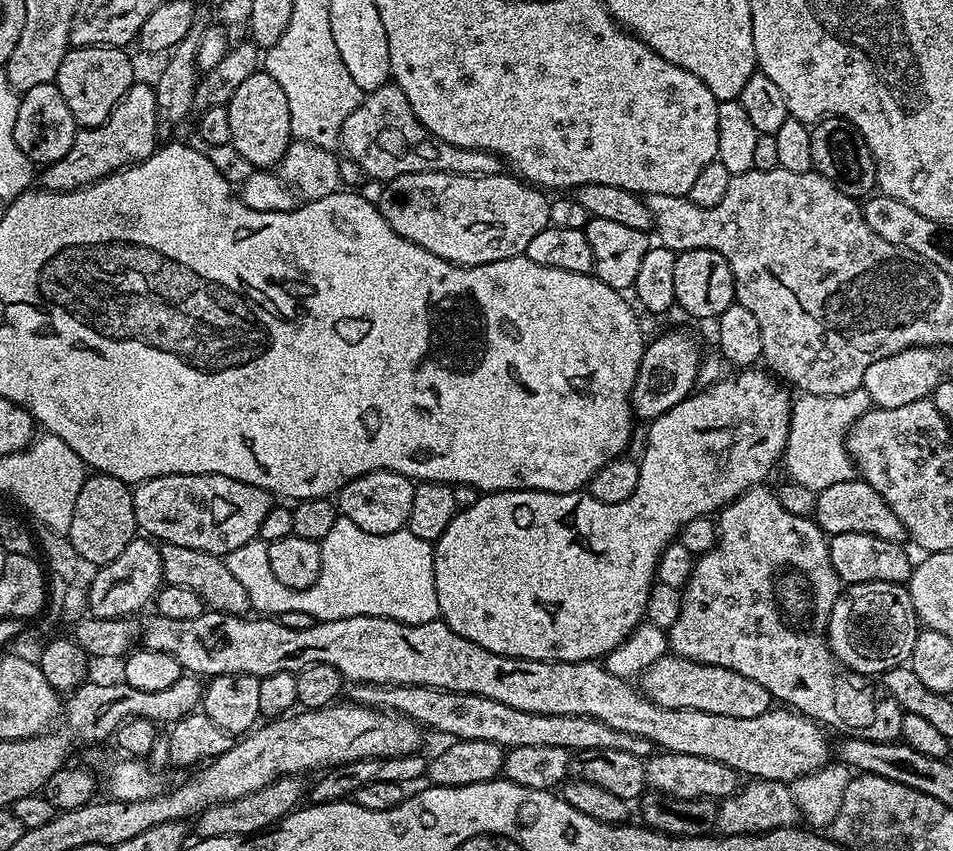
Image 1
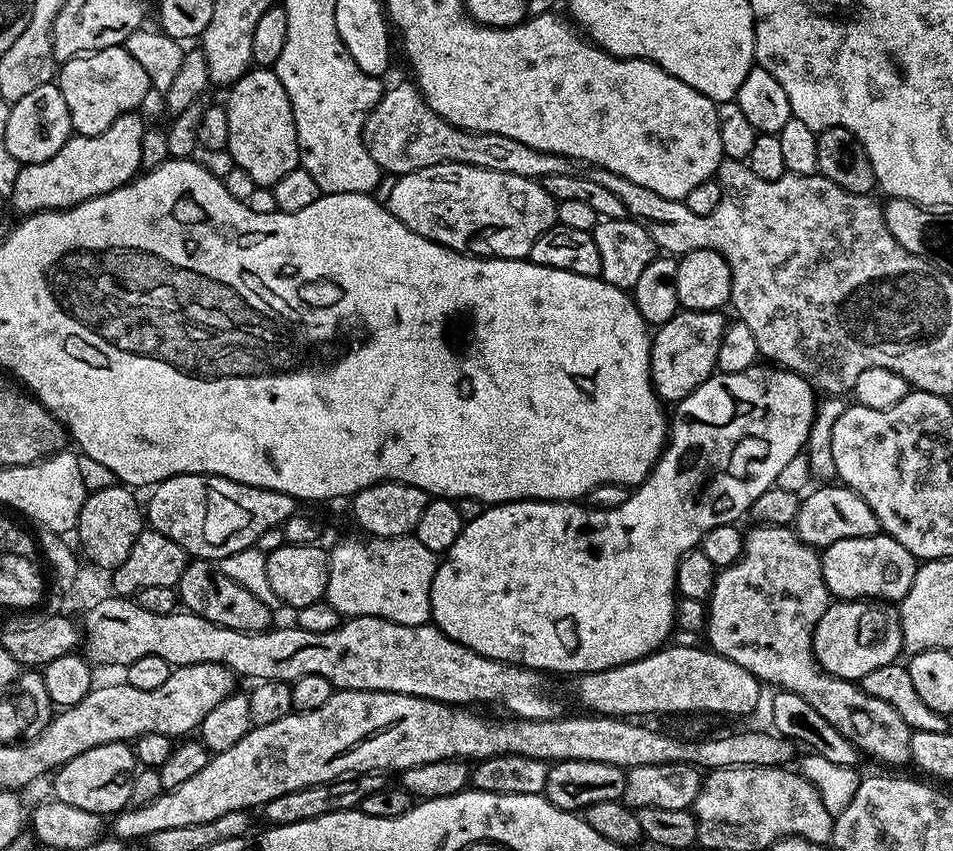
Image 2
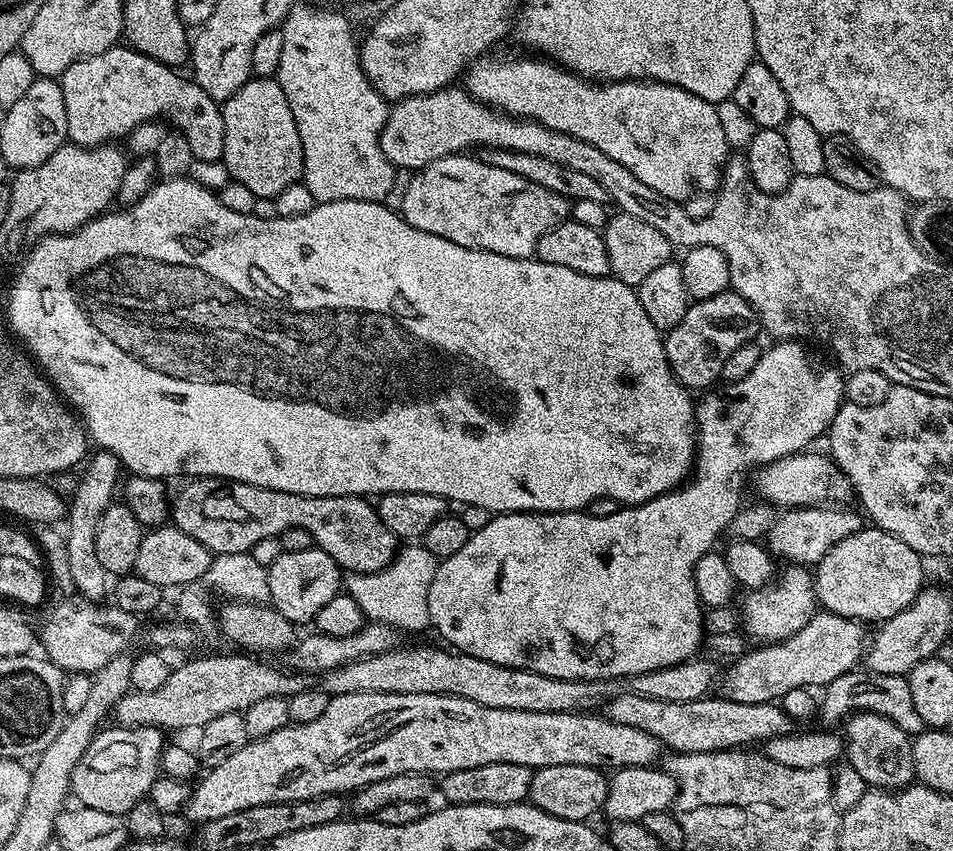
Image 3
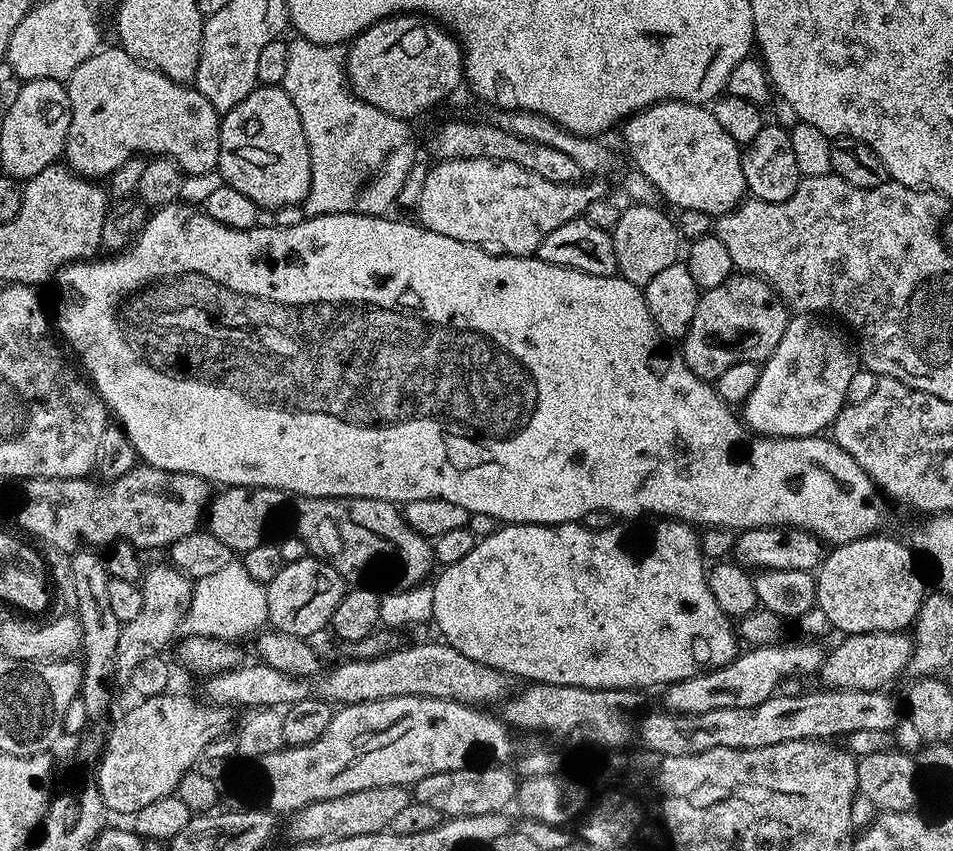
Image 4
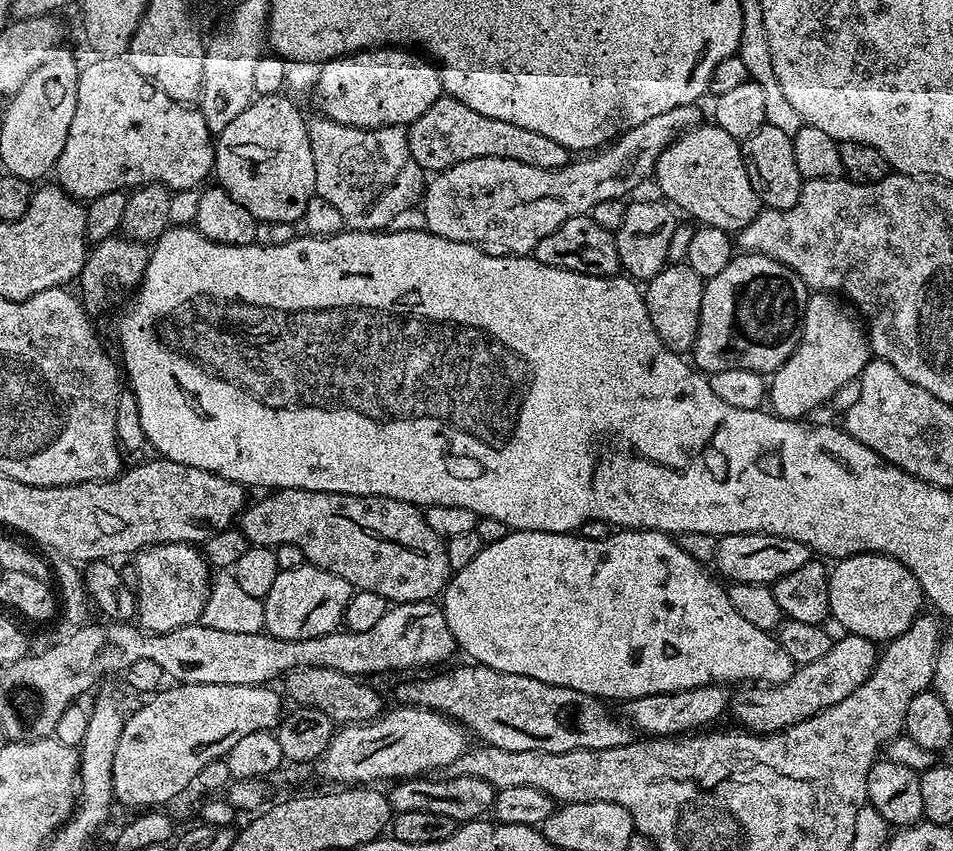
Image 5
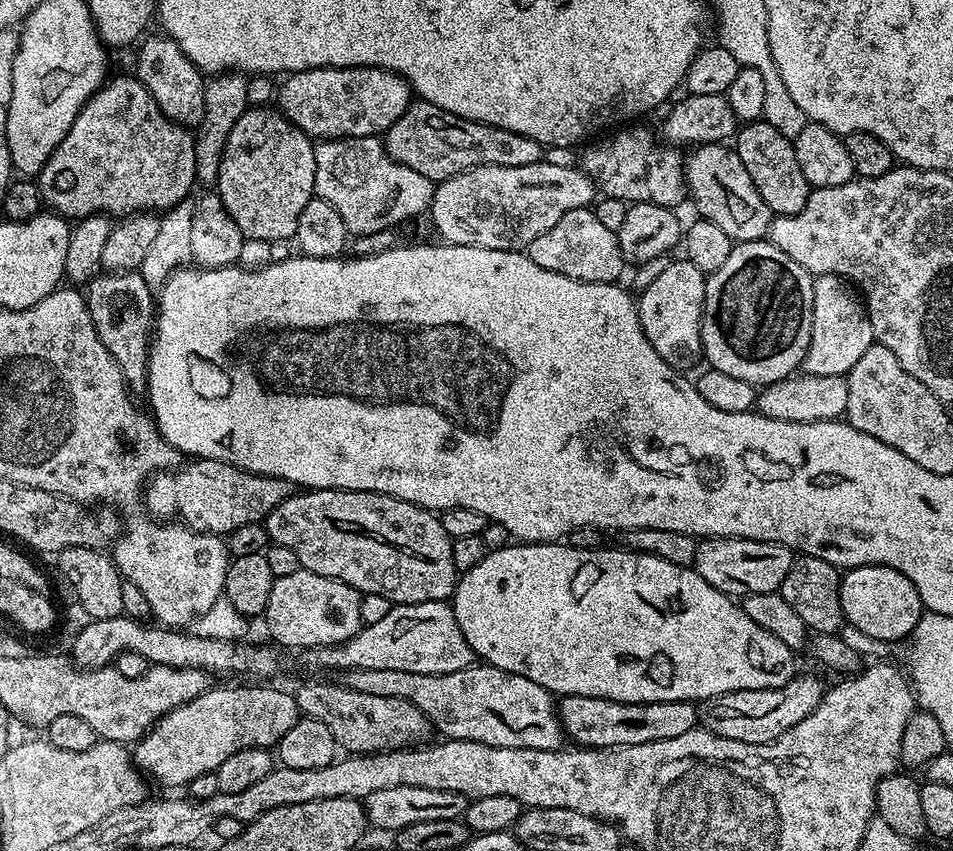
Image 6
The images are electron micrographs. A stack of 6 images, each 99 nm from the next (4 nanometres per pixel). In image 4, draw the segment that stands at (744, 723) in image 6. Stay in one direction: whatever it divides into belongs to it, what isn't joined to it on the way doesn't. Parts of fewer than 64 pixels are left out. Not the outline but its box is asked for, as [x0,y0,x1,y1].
[818,632,913,690]

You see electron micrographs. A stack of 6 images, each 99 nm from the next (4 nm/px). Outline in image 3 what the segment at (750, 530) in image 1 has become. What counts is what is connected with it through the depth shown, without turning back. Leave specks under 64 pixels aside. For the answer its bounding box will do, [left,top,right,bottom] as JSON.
[739,566,916,790]

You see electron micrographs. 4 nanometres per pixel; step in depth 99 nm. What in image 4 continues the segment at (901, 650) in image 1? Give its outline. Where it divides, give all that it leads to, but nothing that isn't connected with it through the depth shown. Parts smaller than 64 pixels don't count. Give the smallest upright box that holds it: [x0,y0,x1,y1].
[663,639,825,714]

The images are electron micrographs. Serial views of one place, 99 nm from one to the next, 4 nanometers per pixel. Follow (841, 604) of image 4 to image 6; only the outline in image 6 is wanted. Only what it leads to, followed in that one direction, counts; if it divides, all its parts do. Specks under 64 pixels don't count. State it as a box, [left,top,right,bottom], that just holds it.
[840,564,926,642]

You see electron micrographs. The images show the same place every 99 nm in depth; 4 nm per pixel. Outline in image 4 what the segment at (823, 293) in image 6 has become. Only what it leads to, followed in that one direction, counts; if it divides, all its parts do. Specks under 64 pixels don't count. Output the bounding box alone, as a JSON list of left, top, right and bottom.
[742,314,858,436]

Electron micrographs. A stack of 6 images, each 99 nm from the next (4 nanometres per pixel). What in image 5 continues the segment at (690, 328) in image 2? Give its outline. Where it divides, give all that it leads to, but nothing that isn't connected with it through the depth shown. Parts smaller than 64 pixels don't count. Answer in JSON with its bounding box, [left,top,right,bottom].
[690,251,810,374]

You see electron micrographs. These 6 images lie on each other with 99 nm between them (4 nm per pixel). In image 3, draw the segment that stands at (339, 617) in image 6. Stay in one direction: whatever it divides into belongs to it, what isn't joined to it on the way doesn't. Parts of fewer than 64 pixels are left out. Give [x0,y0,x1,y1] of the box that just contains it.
[268,546,342,626]

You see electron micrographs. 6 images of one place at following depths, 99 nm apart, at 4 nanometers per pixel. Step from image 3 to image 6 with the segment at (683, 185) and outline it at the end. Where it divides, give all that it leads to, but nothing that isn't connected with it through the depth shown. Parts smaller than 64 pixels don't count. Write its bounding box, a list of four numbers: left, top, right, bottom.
[684,143,774,242]

